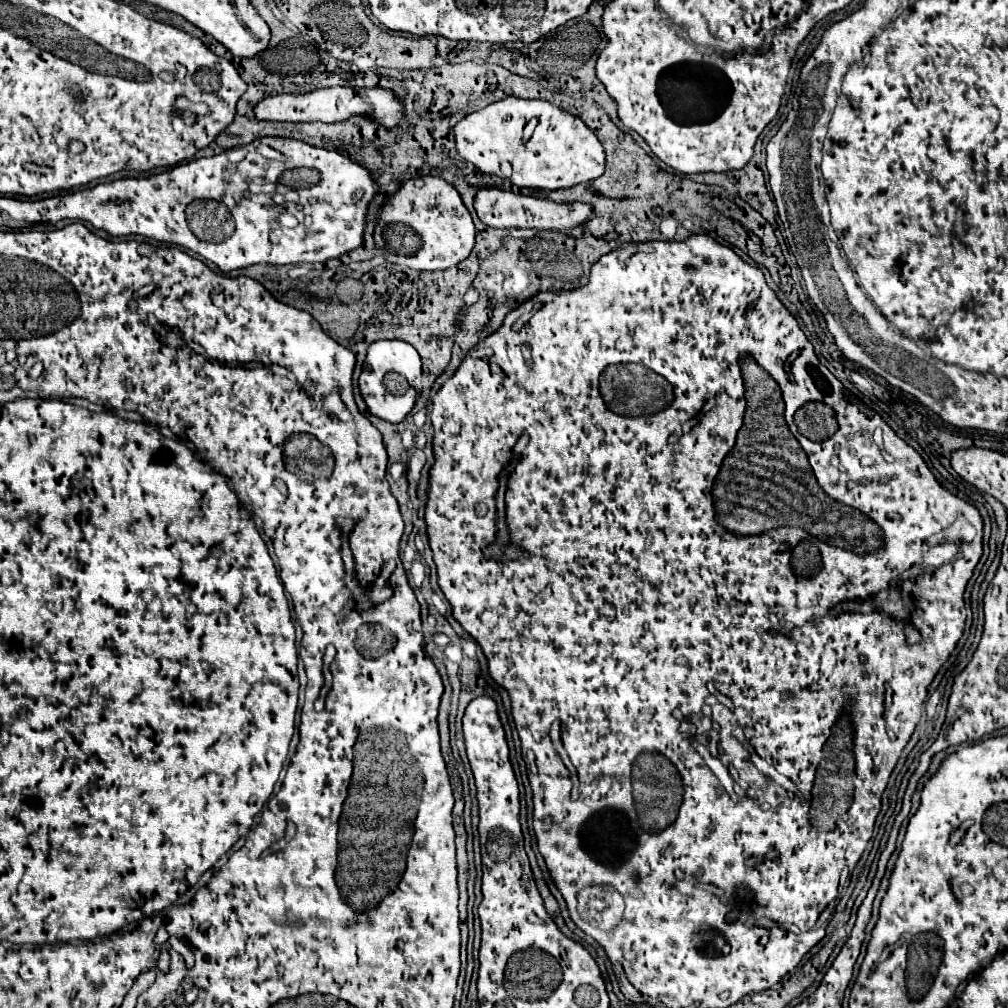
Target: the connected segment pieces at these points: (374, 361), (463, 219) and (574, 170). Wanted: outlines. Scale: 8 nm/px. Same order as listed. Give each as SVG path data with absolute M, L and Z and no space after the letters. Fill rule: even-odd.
M381 339L373 341L367 349L363 373L359 377L359 391L365 399L369 413L389 423L401 423L413 409L421 391L421 359L419 353L405 341Z
M427 175L423 179L409 179L401 183L399 189L385 199L385 203L379 209L373 239L375 239L375 247L383 251L387 263L405 265L409 269L419 269L419 271L443 271L467 259L467 255L475 245L475 225L457 189L441 177Z
M507 97L491 103L455 125L455 141L459 155L483 173L501 175L501 163L509 161L513 167L509 181L517 187L545 191L569 189L579 183L589 183L605 171L605 151L595 133L577 115L543 99ZM531 117L537 117L539 125L533 137L523 141L523 129Z

